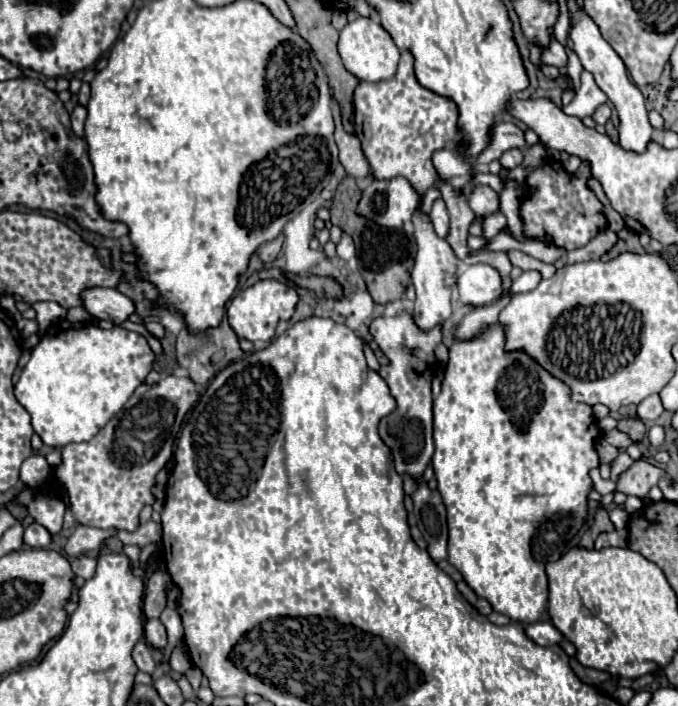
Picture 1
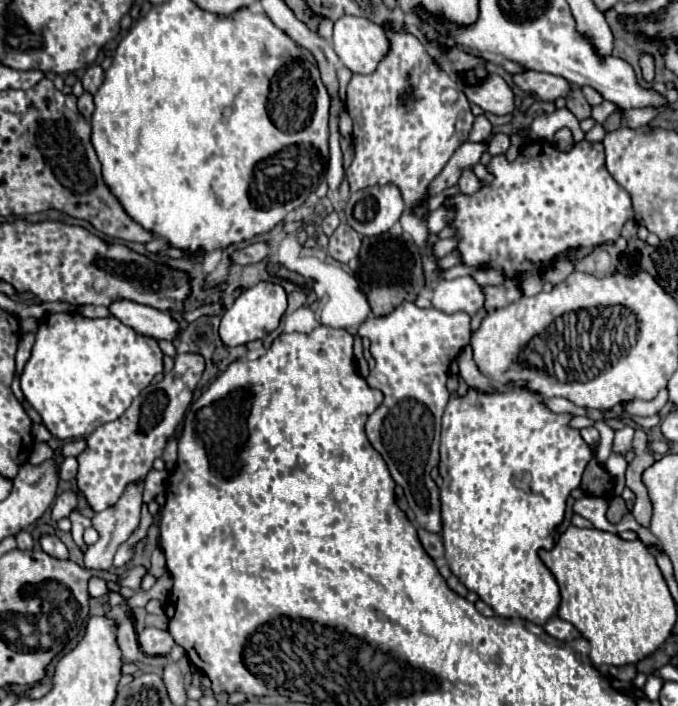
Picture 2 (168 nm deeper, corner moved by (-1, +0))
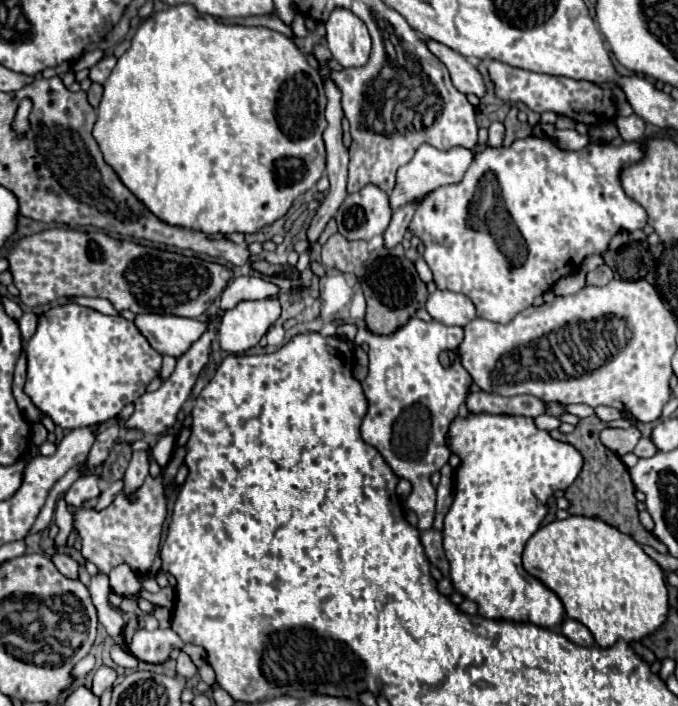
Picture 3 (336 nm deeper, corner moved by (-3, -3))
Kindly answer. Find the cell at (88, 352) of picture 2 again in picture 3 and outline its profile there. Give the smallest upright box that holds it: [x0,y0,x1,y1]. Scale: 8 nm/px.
[25,302,161,430]

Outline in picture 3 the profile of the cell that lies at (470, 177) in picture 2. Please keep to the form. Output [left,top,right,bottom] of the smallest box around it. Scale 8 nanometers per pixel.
[389,144,473,210]

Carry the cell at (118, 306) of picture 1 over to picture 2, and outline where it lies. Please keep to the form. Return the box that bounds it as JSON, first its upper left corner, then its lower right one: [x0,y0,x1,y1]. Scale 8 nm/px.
[109,299,179,339]

